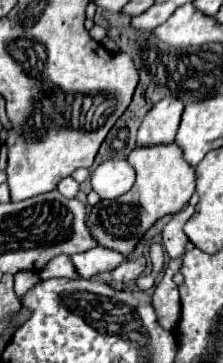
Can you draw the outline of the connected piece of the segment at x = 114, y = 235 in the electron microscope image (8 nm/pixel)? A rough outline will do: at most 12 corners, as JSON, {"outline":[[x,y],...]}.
{"outline":[[178,145],[136,147],[132,189],[100,201],[86,227],[130,255],[194,193]]}

